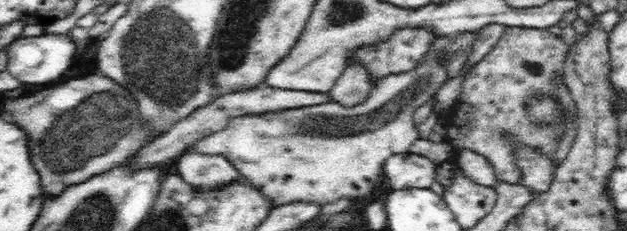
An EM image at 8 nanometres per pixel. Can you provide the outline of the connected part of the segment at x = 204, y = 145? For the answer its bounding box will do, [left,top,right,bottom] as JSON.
[186,30,479,207]

